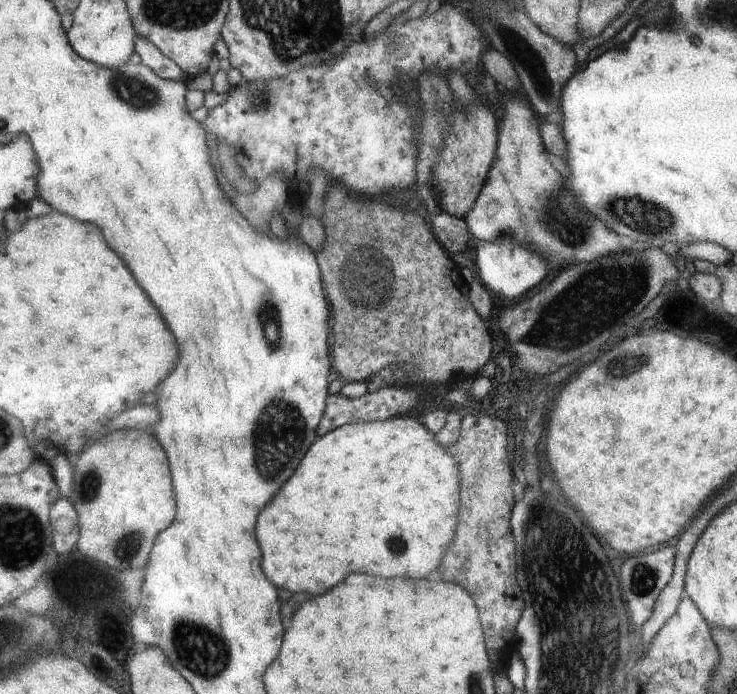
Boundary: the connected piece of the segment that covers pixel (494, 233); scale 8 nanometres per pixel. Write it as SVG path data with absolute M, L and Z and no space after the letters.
M519 92L513 96L507 95L505 105L507 113L499 133L497 158L491 167L482 194L479 195L470 214L465 216L470 232L485 243L494 243L503 237L515 236L516 241L519 240L521 244L531 244L531 248L535 248L536 253L547 256L547 260L565 266L573 262L585 262L585 264L597 262L603 258L618 257L622 253L627 253L628 249L621 242L620 234L603 223L599 217L586 211L576 201L576 196L563 186L565 178L549 162L551 158L547 156L549 152L542 139L539 120L527 96Z

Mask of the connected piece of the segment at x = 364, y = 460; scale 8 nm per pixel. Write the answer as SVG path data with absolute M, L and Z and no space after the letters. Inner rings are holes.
M399 415L386 421L371 421L368 423L353 423L343 425L333 432L327 433L321 440L317 440L307 454L307 460L299 466L299 472L283 486L283 490L275 496L275 500L261 512L259 516L259 544L263 548L263 570L267 572L269 580L275 582L278 588L285 588L293 592L309 592L313 596L321 596L333 590L337 584L345 582L347 576L353 572L383 576L383 578L427 578L441 566L441 560L455 538L455 530L459 524L459 496L462 487L462 476L459 461L445 446L441 446L435 434L431 432L419 418Z

